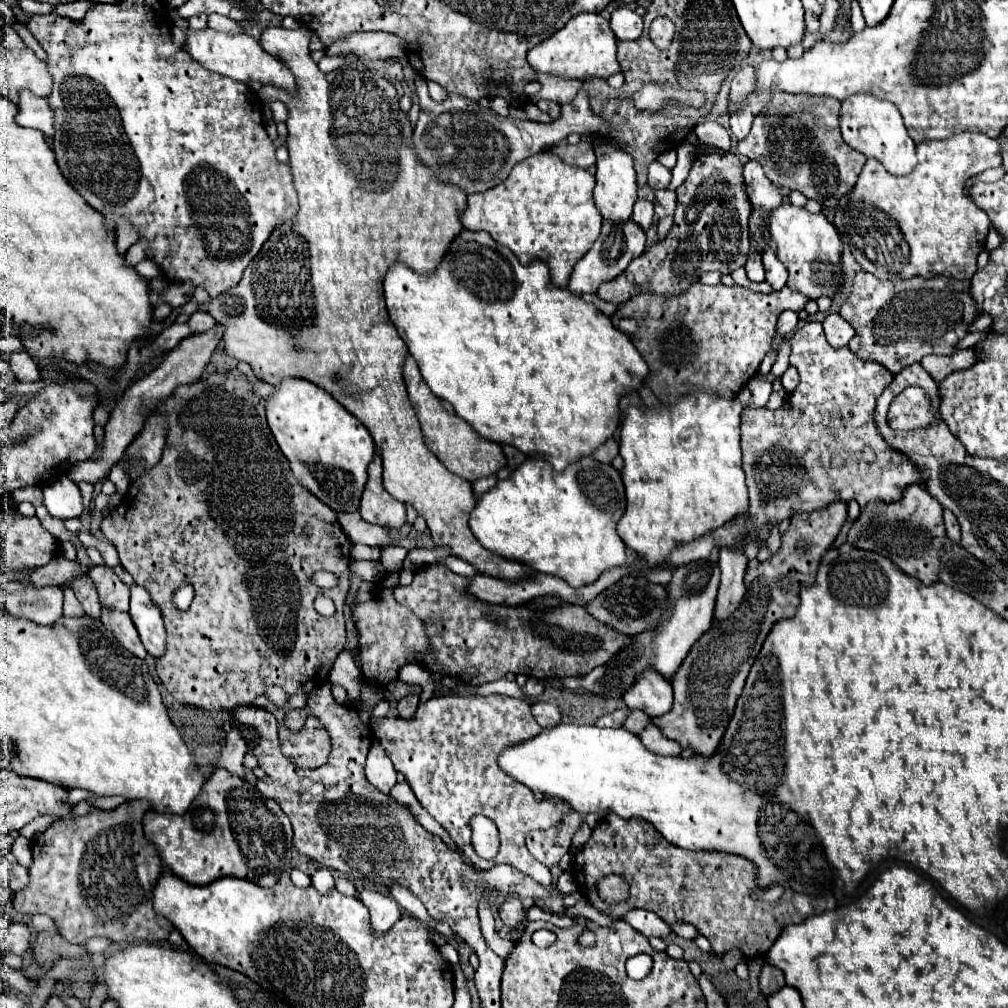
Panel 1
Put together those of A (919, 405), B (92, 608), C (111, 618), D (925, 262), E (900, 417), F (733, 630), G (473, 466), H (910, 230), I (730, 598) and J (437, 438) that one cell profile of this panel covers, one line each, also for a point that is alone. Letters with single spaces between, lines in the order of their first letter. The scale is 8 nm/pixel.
A E
B
C
D H
F
G J
I

